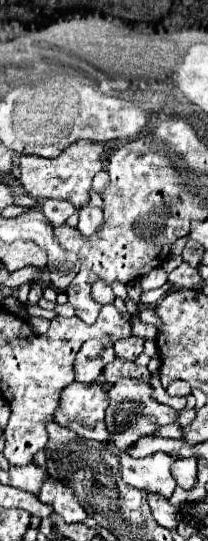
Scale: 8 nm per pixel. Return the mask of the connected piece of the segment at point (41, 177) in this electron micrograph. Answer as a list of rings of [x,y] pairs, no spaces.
[[[77,141],[69,145],[59,157],[45,159],[39,155],[21,155],[19,161],[19,181],[23,189],[31,197],[47,197],[47,199],[67,199],[75,207],[83,207],[89,201],[91,179],[97,171],[101,171],[101,157],[105,149],[101,143],[93,141]]]

